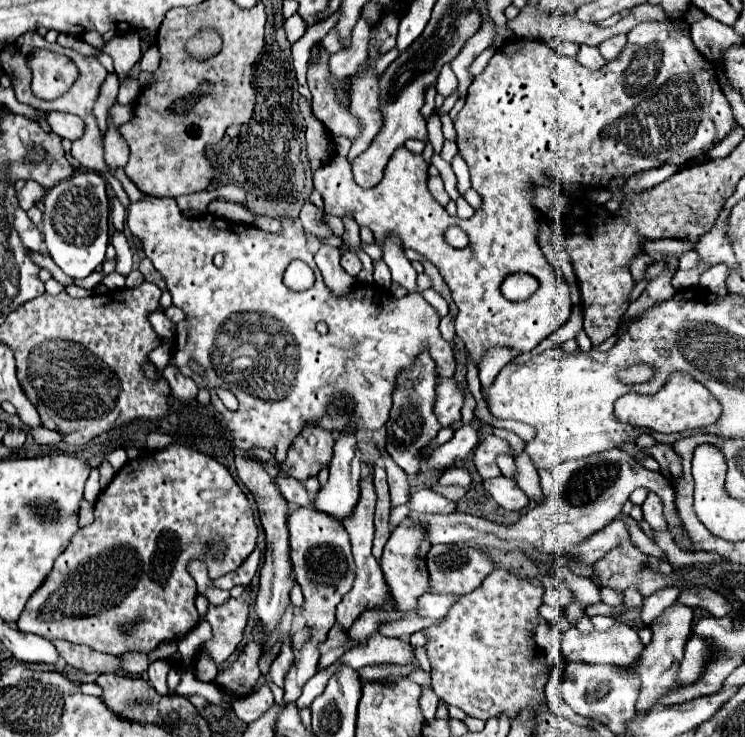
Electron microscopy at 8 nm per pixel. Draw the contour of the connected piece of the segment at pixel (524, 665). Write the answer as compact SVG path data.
M494 570L474 592L462 596L438 626L426 630L426 648L432 664L432 688L440 700L462 708L474 718L488 720L498 714L508 714L514 718L520 706L528 706L528 702L540 702L540 698L546 698L544 686L548 682L548 662L542 654L542 648L536 644L536 628L546 624L538 616L542 594L542 588L518 580L506 570Z

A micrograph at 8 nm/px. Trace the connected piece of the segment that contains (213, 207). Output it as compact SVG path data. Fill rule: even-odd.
M212 200L212 202L208 204L208 212L210 212L210 214L216 214L216 216L220 216L220 218L238 222L238 224L254 224L254 214L252 214L248 208L244 208L242 204L236 204L236 202Z

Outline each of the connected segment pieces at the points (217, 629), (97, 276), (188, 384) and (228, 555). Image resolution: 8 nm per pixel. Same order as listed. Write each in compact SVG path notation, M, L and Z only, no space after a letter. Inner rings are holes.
M250 586L242 598L230 598L222 606L210 604L206 620L212 624L214 636L200 648L200 652L208 652L220 666L242 640L248 612L250 612Z
M93 272L84 279L74 279L74 284L84 289L93 290L102 281L103 275L99 272Z
M168 364L168 366L162 370L162 376L168 380L168 384L170 384L170 388L172 388L172 396L180 398L182 402L188 402L188 400L196 398L196 392L198 392L196 382L194 382L192 378L188 378L188 376L180 374L180 372L176 370L176 366L170 366L170 364Z
M180 444L168 446L168 448L170 450L160 450L158 454L148 454L148 458L140 458L140 462L126 462L122 466L122 470L114 476L114 480L108 484L108 488L102 490L102 494L98 496L98 500L94 504L94 522L90 526L86 526L86 528L80 528L74 534L68 548L56 558L52 574L48 576L48 582L44 582L44 586L40 586L40 590L36 590L36 594L28 600L28 606L24 608L24 614L18 618L18 622L16 622L18 630L32 632L32 634L44 636L48 640L66 640L66 642L74 642L74 644L84 644L84 646L90 646L90 648L94 648L98 652L120 656L120 654L126 654L126 652L144 652L144 654L148 654L154 648L158 648L162 642L178 642L188 632L192 632L196 628L196 624L200 622L200 616L198 616L198 610L196 610L196 604L194 604L198 590L196 590L194 578L188 572L188 562L190 560L206 562L210 578L220 578L220 576L224 576L228 572L234 572L252 554L252 550L256 548L258 530L256 530L254 512L250 508L250 502L248 502L246 494L234 482L230 472L226 470L226 466L218 464L214 458L210 458L206 454L200 454L200 452L196 452L192 448L186 448L186 446L180 446ZM218 540L222 540L226 546L224 562L218 562L208 554L210 542L218 542Z

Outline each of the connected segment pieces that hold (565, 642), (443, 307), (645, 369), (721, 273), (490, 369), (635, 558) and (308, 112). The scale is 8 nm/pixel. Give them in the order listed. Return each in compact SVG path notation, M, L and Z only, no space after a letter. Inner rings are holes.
M616 624L608 632L594 630L590 634L570 628L562 636L562 654L566 660L582 660L590 664L632 666L638 662L644 644L638 632L628 624Z
M428 288L428 290L424 290L422 292L422 296L424 296L424 300L426 302L430 302L436 310L438 310L438 314L440 316L446 316L448 314L448 302L434 290L434 288Z
M632 364L632 366L626 366L620 370L618 378L626 384L642 384L648 382L650 378L654 376L654 368L650 364Z
M716 264L712 266L712 270L708 270L708 274L704 274L704 278L700 278L700 286L704 286L708 292L716 294L716 296L724 296L726 294L726 264Z
M492 348L486 352L484 360L482 360L482 366L480 366L480 384L482 384L482 394L484 400L487 400L488 386L494 384L496 376L500 374L500 370L514 358L518 356L516 350L508 350L508 348Z
M626 538L622 544L618 544L614 550L610 550L610 552L608 552L604 558L600 558L592 568L594 568L594 578L592 578L592 580L596 582L596 586L600 586L600 588L608 586L608 588L620 590L620 592L624 592L624 590L630 588L630 586L636 586L636 588L642 592L644 598L648 598L648 596L654 594L656 590L660 590L660 588L670 586L670 584L676 582L676 574L672 574L672 576L668 576L668 578L660 576L660 574L656 572L658 560L656 560L654 556L648 556L648 554L640 552L640 550L634 546L634 542L632 542L630 538Z
M300 96L298 106L300 106L300 112L306 120L306 142L308 142L310 168L316 172L318 168L326 166L336 156L336 144L332 142L332 136L330 136L328 128L324 126L324 122L320 122L314 116L312 106L304 96Z

